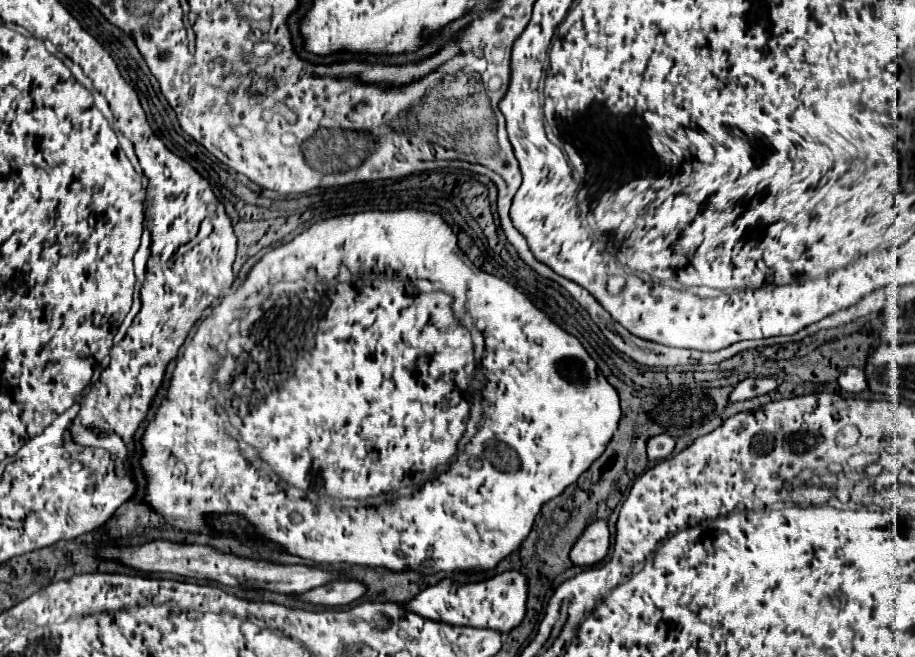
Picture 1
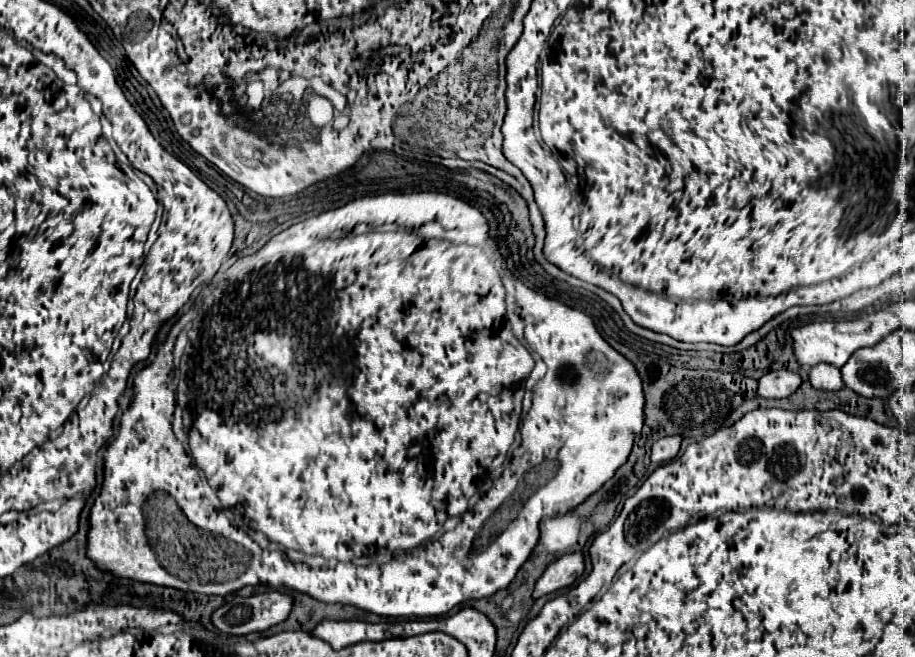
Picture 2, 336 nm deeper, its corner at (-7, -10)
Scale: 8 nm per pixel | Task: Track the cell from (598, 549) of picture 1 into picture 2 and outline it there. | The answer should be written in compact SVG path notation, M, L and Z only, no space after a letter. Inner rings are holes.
M581 552L561 556L559 560L551 562L547 566L547 570L543 572L543 576L535 582L533 598L537 600L541 596L547 596L551 592L559 592L559 590L571 586L577 578L581 578L583 570L585 570L585 562L583 562Z

